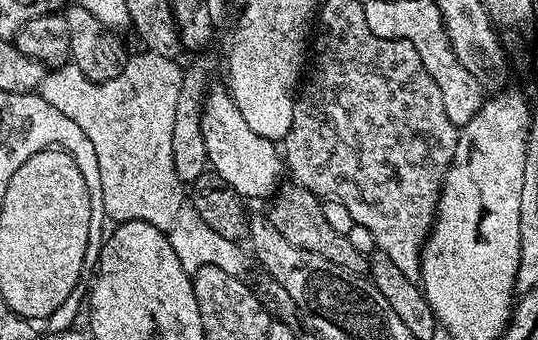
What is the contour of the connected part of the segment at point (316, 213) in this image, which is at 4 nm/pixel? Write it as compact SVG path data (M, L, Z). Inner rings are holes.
M286 182L279 187L276 195L269 201L270 212L268 219L292 246L300 250L308 250L308 254L320 254L320 258L328 258L328 262L333 262L335 266L340 266L340 270L348 270L357 276L366 276L370 271L370 260L344 234L336 231L326 219L322 209L322 200L309 192L304 186L293 182Z

